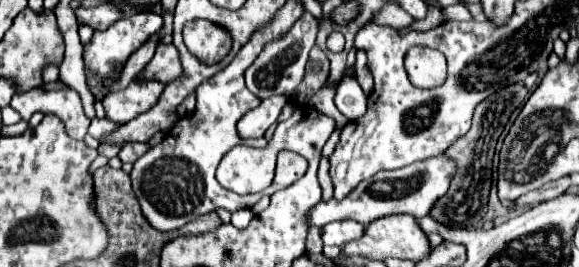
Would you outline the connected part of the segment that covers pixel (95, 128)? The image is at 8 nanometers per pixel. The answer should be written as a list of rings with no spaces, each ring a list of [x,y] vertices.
[[[96,117],[96,119],[92,119],[88,133],[90,133],[94,139],[102,141],[102,135],[110,135],[110,131],[114,131],[114,127],[120,127],[120,125],[110,123],[110,119],[98,119],[98,117]]]

